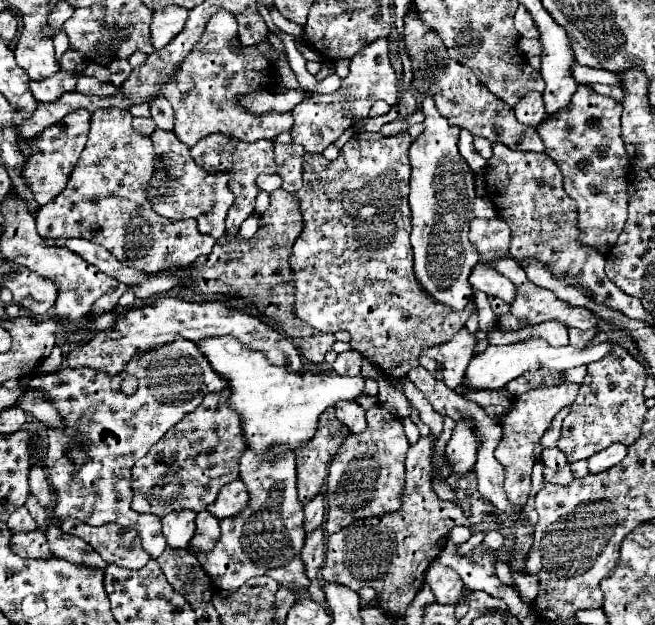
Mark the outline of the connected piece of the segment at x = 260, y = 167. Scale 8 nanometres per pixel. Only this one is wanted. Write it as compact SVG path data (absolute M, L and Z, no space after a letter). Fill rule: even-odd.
M209 135L203 137L193 149L191 149L191 157L197 165L201 165L207 173L237 173L237 179L229 179L229 189L235 195L235 207L237 211L229 211L225 225L227 225L227 237L233 237L241 223L253 213L255 207L255 197L259 193L255 179L259 173L275 173L277 165L273 165L273 143L271 141L255 141L255 143L243 143L243 141L233 141L231 137L221 137L219 135Z

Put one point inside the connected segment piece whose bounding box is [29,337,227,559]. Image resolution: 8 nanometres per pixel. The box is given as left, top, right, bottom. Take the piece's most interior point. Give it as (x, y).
(117, 430)

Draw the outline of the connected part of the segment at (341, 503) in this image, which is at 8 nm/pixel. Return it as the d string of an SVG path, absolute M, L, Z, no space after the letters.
M375 405L367 411L367 431L351 435L343 441L335 453L327 475L327 533L337 533L355 519L385 515L401 509L401 493L405 487L405 453L409 441L403 433L403 425L389 409Z

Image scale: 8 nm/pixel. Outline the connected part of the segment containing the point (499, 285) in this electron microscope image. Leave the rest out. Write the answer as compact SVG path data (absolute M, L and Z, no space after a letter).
M477 263L473 267L473 273L469 275L469 283L477 291L483 291L493 297L501 297L505 303L511 303L515 297L513 283L507 277L497 275L497 271L485 263Z

